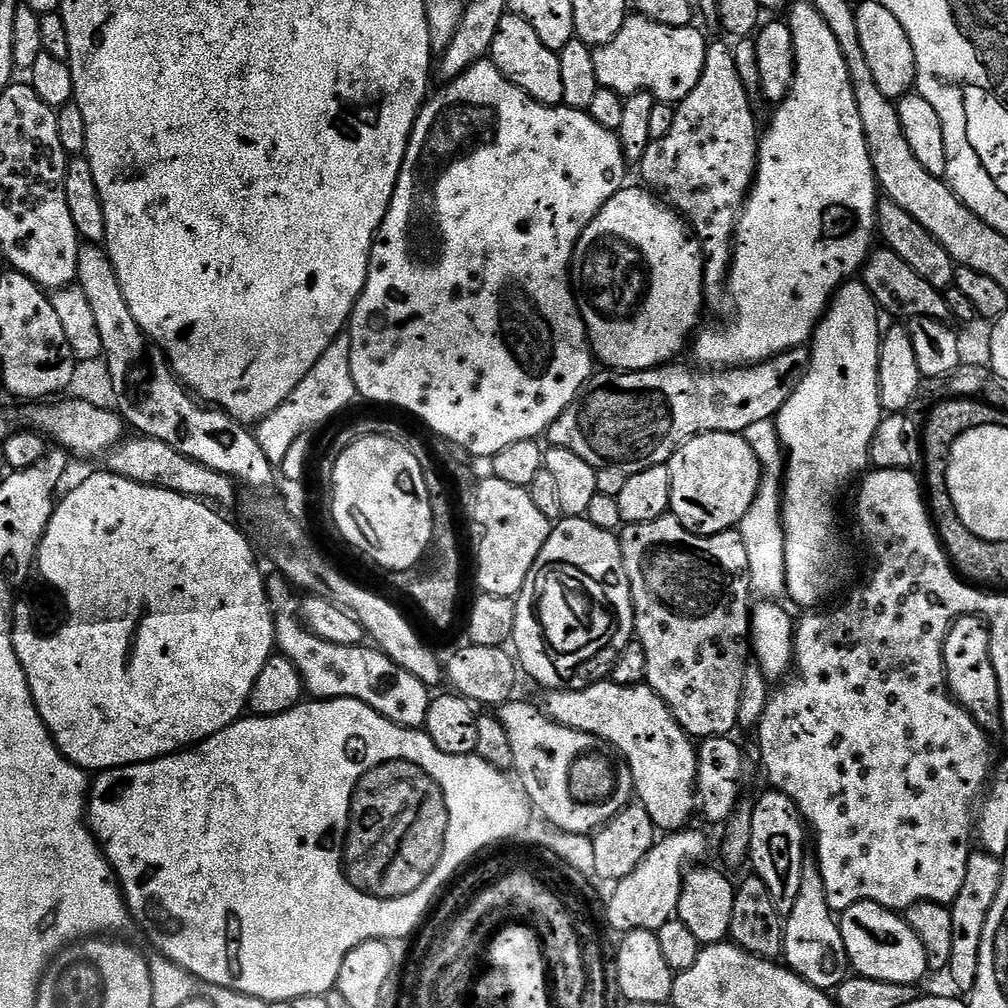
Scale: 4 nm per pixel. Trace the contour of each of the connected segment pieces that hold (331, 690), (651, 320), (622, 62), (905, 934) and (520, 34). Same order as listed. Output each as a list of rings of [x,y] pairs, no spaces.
[[[283,575],[267,577],[268,602],[274,609],[276,648],[302,674],[307,695],[322,700],[357,700],[382,714],[390,722],[404,728],[423,729],[426,714],[430,710],[429,685],[418,682],[414,674],[402,670],[386,653],[376,646],[347,648],[334,642],[326,642],[308,631],[298,615],[298,604],[292,594],[294,588]]]
[[[625,186],[598,210],[598,214],[582,230],[582,234],[576,243],[576,249],[572,252],[572,267],[570,279],[572,290],[576,293],[576,304],[580,307],[580,316],[584,319],[584,329],[588,332],[588,343],[592,345],[592,355],[600,360],[605,369],[619,370],[622,372],[646,372],[667,365],[684,348],[684,343],[697,331],[696,323],[700,320],[700,311],[706,305],[704,295],[704,255],[700,252],[700,241],[690,231],[687,223],[663,200],[657,198],[651,191],[643,187],[631,188]]]
[[[632,14],[624,21],[622,30],[618,30],[618,34],[610,43],[599,45],[593,51],[594,71],[602,88],[617,92],[622,97],[648,92],[659,103],[675,106],[687,98],[690,90],[694,90],[694,86],[698,86],[698,78],[702,78],[706,62],[708,45],[709,41],[704,40],[703,34],[696,29],[696,26],[687,28],[662,26],[658,22],[647,20],[644,16]]]
[[[863,900],[854,902],[854,906],[839,913],[838,923],[842,942],[846,946],[848,964],[855,975],[877,979],[878,982],[914,985],[919,985],[920,979],[929,975],[926,950],[922,942],[918,942],[918,934],[910,930],[899,911]]]
[[[505,14],[494,34],[490,59],[511,84],[518,86],[530,98],[543,104],[563,105],[560,57],[554,50],[550,50],[550,46],[546,46],[546,42],[542,42],[542,38],[538,38],[530,22],[515,14]]]

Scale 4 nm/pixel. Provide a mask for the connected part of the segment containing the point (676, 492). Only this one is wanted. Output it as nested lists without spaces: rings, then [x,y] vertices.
[[[707,432],[691,436],[668,459],[671,515],[688,532],[713,536],[735,529],[760,489],[760,467],[743,435],[738,432]]]

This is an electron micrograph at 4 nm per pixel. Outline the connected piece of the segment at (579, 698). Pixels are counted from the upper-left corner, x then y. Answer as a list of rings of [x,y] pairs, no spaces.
[[[611,682],[585,688],[561,688],[547,693],[546,711],[557,724],[596,736],[612,745],[628,765],[638,803],[647,810],[657,829],[678,832],[697,811],[696,753],[693,737],[672,717],[668,704],[647,683],[633,688]]]

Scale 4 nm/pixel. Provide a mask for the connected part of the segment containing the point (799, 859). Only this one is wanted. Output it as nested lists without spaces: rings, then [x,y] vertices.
[[[767,790],[761,796],[755,797],[756,805],[754,806],[753,814],[753,829],[751,831],[750,846],[748,850],[747,859],[752,864],[751,871],[762,880],[769,888],[770,898],[773,899],[773,904],[781,914],[786,914],[790,910],[794,910],[794,898],[798,898],[798,886],[802,886],[802,870],[804,869],[804,861],[806,859],[806,853],[804,853],[804,828],[806,832],[806,821],[800,814],[800,807],[796,805],[796,802],[787,796],[784,792],[777,792],[775,790]]]

